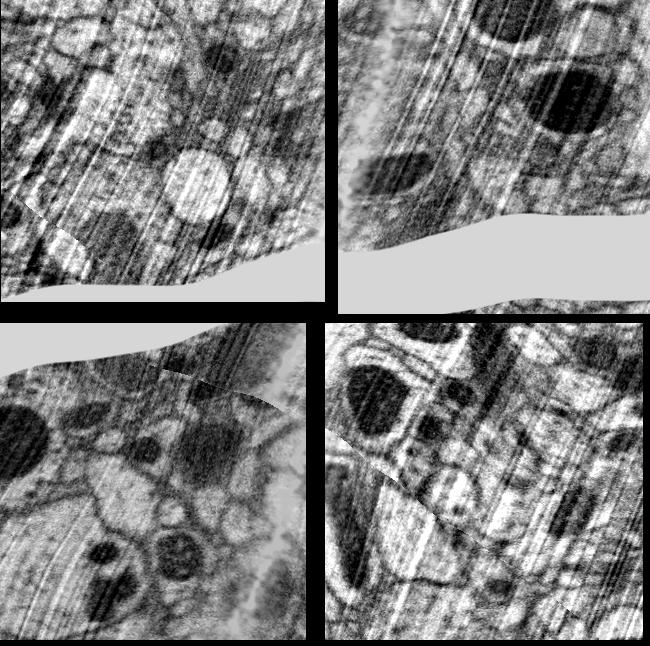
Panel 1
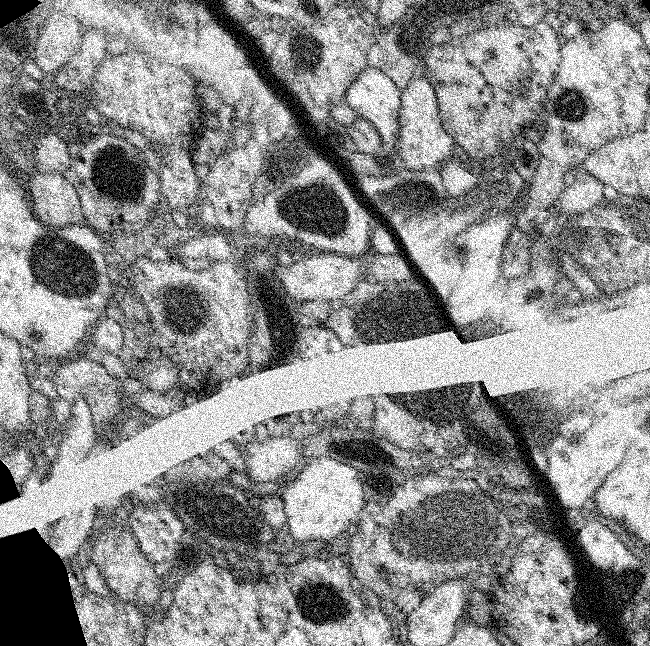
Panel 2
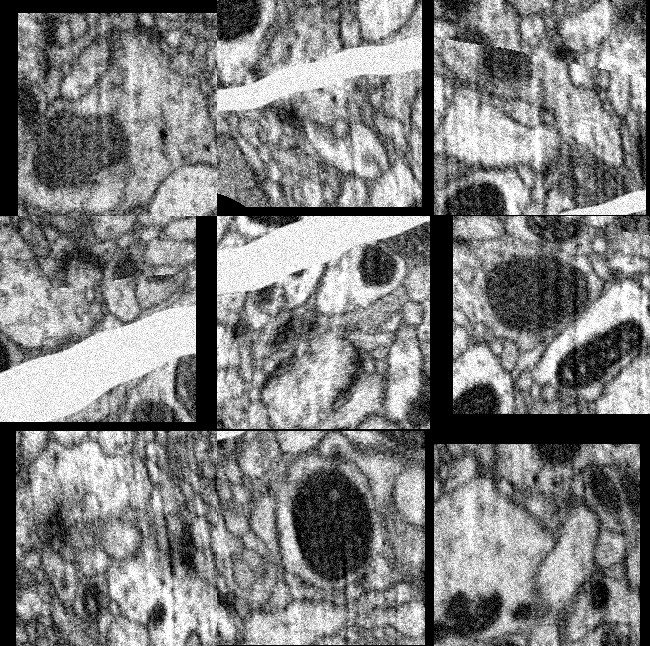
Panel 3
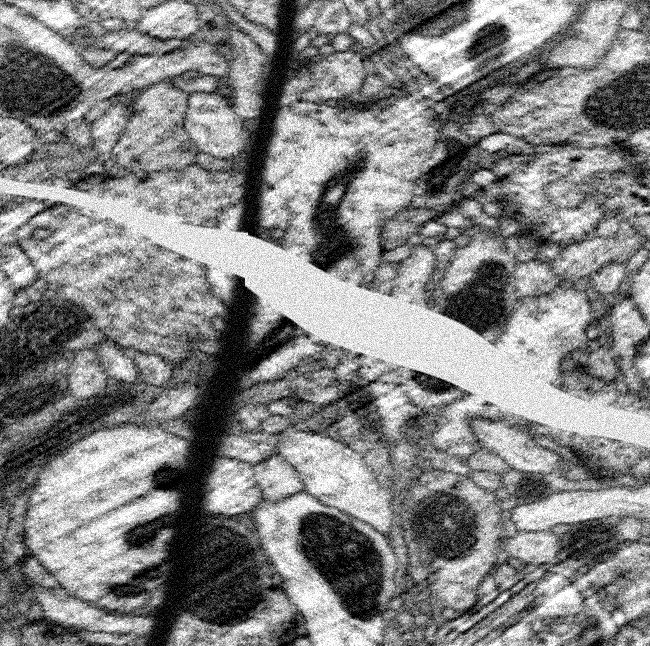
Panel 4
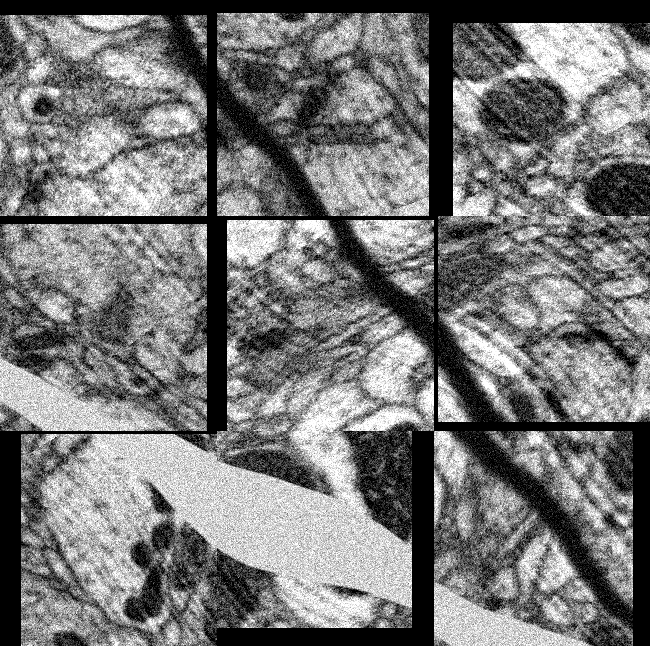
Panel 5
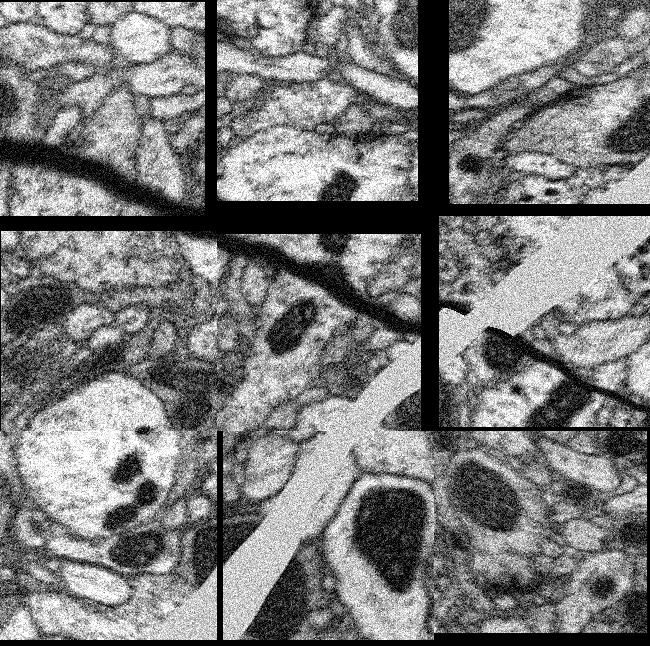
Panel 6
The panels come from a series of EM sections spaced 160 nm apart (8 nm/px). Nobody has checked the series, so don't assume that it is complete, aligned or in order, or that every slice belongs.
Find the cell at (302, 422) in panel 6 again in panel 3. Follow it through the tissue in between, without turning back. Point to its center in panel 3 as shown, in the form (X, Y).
(632, 397)

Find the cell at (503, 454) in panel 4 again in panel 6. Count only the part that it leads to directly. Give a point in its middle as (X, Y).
(599, 472)

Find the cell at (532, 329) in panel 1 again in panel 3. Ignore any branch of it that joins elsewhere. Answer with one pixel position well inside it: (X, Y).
(404, 385)

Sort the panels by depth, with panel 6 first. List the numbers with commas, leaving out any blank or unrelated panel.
6, 4, 5, 3, 1, 2

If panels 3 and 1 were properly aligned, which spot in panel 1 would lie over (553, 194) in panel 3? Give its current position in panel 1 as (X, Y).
(390, 332)

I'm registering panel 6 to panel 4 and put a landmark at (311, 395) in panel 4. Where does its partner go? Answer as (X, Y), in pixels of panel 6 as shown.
(341, 363)

